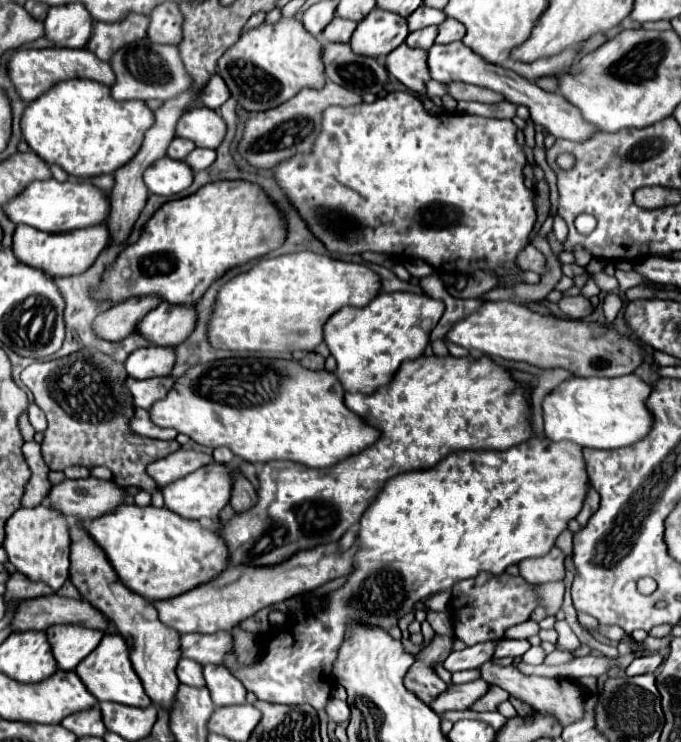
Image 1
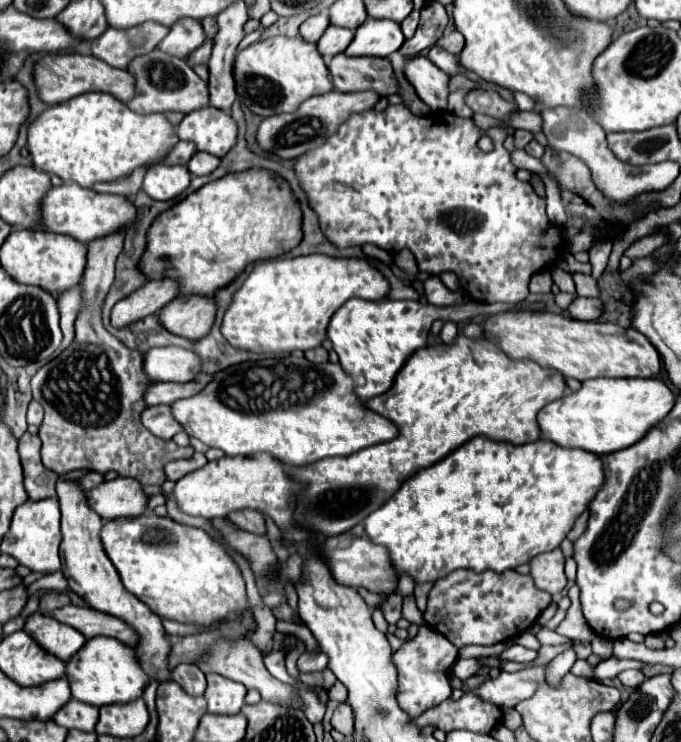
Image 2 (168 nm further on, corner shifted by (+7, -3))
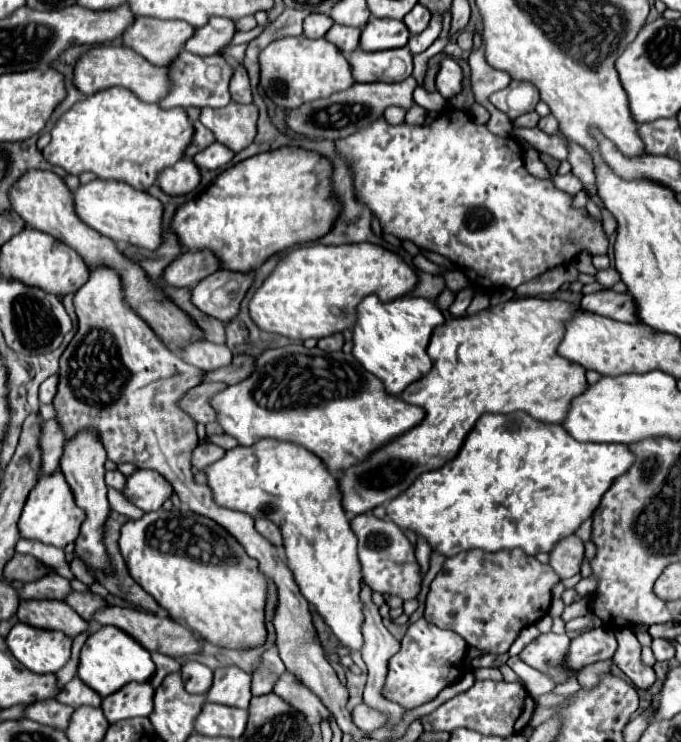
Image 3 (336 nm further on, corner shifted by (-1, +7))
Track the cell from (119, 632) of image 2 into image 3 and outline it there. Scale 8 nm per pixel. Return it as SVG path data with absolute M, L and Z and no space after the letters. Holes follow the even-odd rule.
M106 606L100 612L96 612L94 620L104 624L104 626L110 624L110 626L116 626L116 628L124 630L136 642L140 642L148 652L156 652L158 650L158 652L162 652L166 656L172 656L172 658L182 658L182 656L188 656L188 654L200 654L202 652L200 638L192 630L188 630L186 626L174 622L172 618L158 618L158 616L154 616L150 612L144 612L144 610L138 610L138 608Z

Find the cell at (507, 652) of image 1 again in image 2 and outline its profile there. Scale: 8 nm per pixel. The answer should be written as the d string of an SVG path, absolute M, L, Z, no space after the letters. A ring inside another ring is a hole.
M512 644L498 654L498 660L512 660L512 662L532 662L534 658L536 658L536 650L528 650L518 644Z

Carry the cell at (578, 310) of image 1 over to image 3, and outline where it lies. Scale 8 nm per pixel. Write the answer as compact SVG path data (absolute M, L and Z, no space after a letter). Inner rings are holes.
M602 290L596 294L586 294L580 302L580 306L586 312L592 314L600 314L618 322L640 322L638 320L638 310L636 310L636 302L630 294L618 294L612 290Z

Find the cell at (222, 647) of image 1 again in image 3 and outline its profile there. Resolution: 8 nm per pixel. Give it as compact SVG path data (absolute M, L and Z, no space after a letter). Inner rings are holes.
M284 672L280 676L274 686L274 694L282 696L288 704L292 704L292 708L296 708L308 724L320 724L322 720L330 720L330 714L320 702L320 698L308 688L304 688L304 684L298 682L296 676L292 676L290 672Z

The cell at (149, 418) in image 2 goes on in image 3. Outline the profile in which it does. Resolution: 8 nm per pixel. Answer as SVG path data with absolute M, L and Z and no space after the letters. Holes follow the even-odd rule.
M204 382L196 388L192 388L190 392L186 392L186 396L182 398L180 406L196 420L196 422L202 422L202 424L208 424L208 422L216 422L216 410L212 408L210 400L216 392L224 390L226 386L222 382Z

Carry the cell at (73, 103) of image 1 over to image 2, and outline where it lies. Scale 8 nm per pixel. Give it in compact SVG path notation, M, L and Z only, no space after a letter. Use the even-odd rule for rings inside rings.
M84 92L66 102L48 106L30 126L28 126L28 150L32 154L34 166L42 172L56 174L64 182L76 182L82 188L90 188L96 182L110 182L132 174L136 166L158 164L166 156L168 148L178 142L174 126L162 114L136 114L106 92Z

